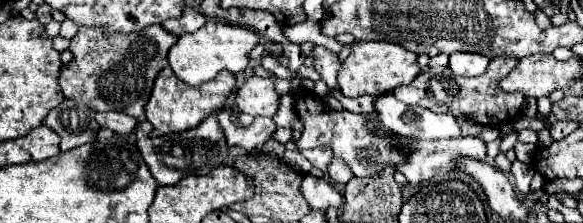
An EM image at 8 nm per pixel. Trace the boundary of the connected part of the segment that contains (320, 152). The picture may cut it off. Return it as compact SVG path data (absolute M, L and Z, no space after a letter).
M325 145L323 147L315 147L315 149L303 149L301 153L313 163L313 167L317 167L321 171L325 171L329 161L333 159L333 151L329 147L325 147Z

